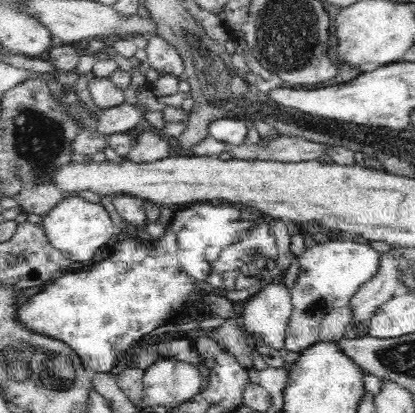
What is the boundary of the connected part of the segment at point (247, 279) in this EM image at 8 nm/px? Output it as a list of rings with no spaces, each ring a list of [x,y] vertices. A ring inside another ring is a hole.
[[[212,202],[192,203],[174,213],[164,229],[164,235],[154,243],[136,237],[113,243],[109,254],[96,260],[88,271],[60,273],[54,281],[45,284],[44,289],[24,301],[17,309],[19,324],[30,332],[64,342],[78,355],[82,366],[90,374],[109,373],[134,343],[168,323],[175,315],[181,315],[190,303],[194,303],[198,291],[200,301],[204,292],[214,292],[233,302],[246,302],[261,290],[264,286],[262,279],[270,270],[276,267],[275,271],[279,272],[273,279],[281,280],[297,256],[290,249],[292,235],[288,234],[286,225],[280,219],[242,203],[232,206],[222,207]]]

